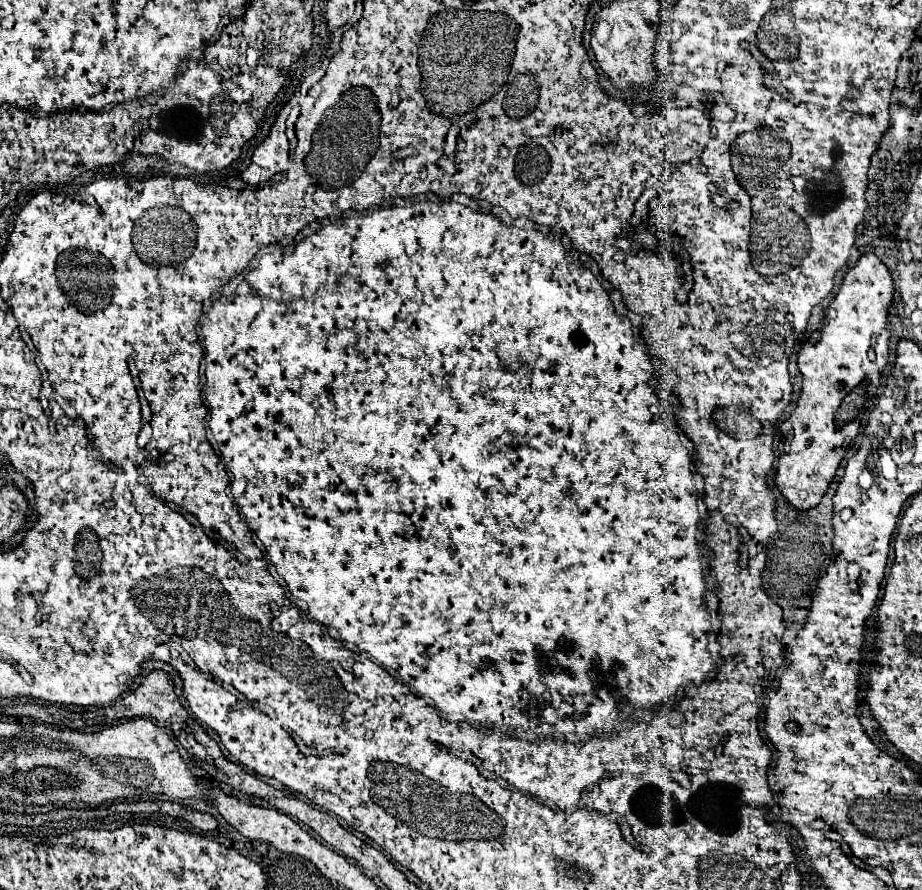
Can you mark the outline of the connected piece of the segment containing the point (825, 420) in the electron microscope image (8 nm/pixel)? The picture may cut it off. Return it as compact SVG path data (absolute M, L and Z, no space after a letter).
M866 251L860 261L856 263L854 269L850 269L844 277L844 283L838 291L838 295L832 299L830 307L836 311L836 317L828 319L824 323L824 329L820 327L818 331L818 339L808 339L800 353L798 353L798 367L802 371L802 393L798 399L798 405L794 409L794 413L780 423L780 431L782 437L786 439L788 451L782 451L780 455L780 463L778 463L778 471L776 471L776 485L782 491L782 495L786 497L786 501L798 509L810 509L814 505L820 503L822 495L826 493L830 481L834 479L834 473L840 465L840 461L844 459L846 451L850 449L850 445L854 443L856 435L858 435L858 427L842 427L838 429L834 417L836 411L840 407L840 403L844 401L844 397L856 387L860 385L862 379L870 381L870 389L868 395L876 395L878 387L880 387L880 373L882 369L888 365L888 351L890 351L890 329L888 329L888 309L892 303L892 295L894 295L894 283L892 283L892 275L888 271L888 267L876 257L874 251Z

